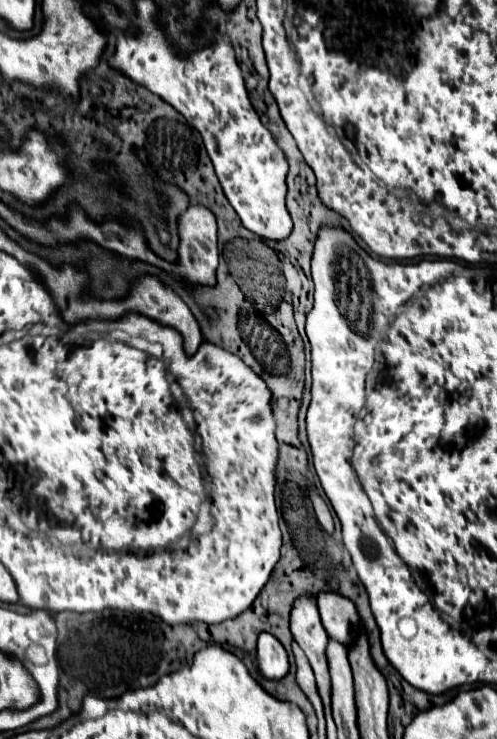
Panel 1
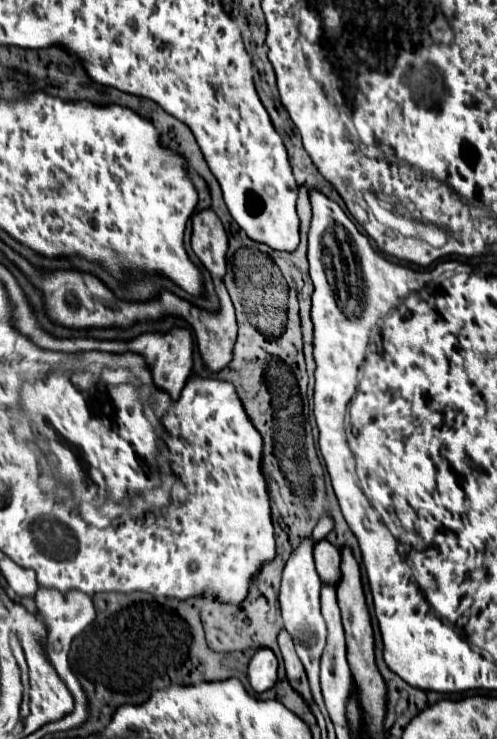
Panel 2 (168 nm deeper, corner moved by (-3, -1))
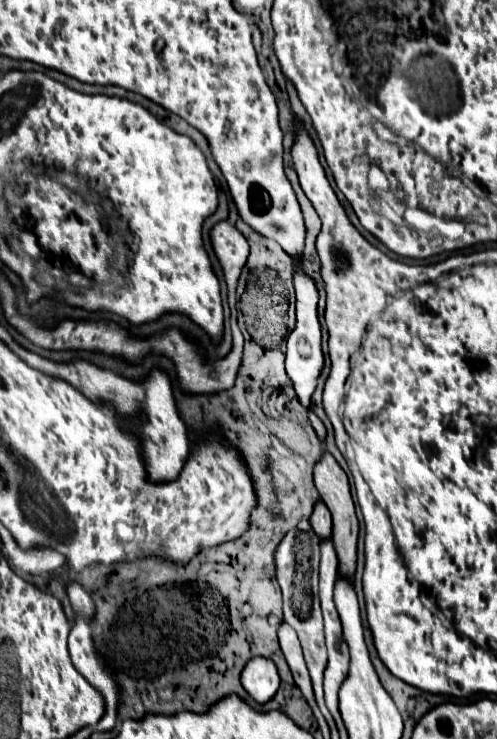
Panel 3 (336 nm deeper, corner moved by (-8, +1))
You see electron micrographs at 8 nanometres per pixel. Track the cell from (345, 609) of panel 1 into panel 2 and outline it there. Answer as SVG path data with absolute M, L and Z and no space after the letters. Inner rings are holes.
M320 540L314 544L314 560L316 560L316 570L318 576L324 584L336 588L342 580L342 570L340 570L340 550L334 548L330 542Z

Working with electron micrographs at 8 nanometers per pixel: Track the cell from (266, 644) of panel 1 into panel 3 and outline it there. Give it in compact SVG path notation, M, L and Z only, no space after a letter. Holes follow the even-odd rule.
M267 658L249 660L241 674L241 686L257 704L269 702L279 688L279 674L275 664Z

